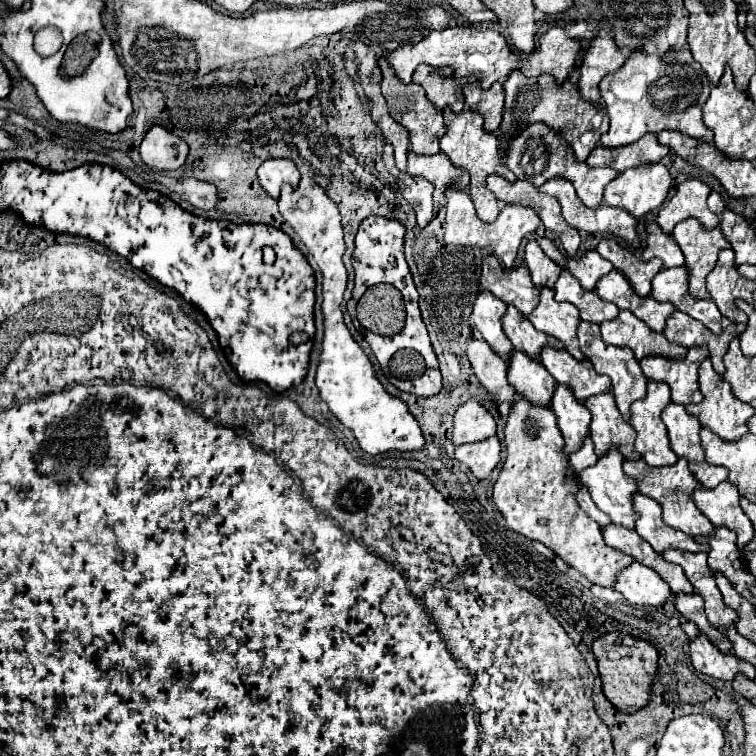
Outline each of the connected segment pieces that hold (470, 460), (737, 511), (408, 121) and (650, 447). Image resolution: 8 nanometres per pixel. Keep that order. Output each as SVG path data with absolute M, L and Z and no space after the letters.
M493 436L485 442L457 446L455 458L465 464L475 478L489 478L495 466L501 462L501 442L497 436Z
M729 482L719 484L713 490L699 488L693 492L693 502L697 508L715 524L725 526L737 534L737 548L743 550L749 540L753 540L753 526L751 520L745 516L745 512L739 506L739 494L737 488Z
M381 58L379 66L383 70L383 80L381 80L381 92L387 100L389 106L389 114L393 120L397 120L399 124L403 124L409 134L411 134L411 150L419 152L419 154L435 154L439 152L439 140L445 134L445 124L443 124L443 116L439 110L435 110L435 106L427 100L425 90L417 84L403 84L397 80L393 68Z
M649 382L647 396L631 408L631 426L637 432L635 450L649 466L673 466L677 462L677 456L673 456L669 448L667 428L661 422L661 412L669 402L669 386L663 382Z

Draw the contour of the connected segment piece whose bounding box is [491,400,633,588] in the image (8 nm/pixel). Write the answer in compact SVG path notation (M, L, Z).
M517 400L505 426L505 448L507 458L493 486L491 498L505 516L507 526L513 532L545 544L567 566L577 568L593 584L613 588L617 572L627 568L633 558L615 548L609 548L603 542L603 534L597 522L581 512L581 506L575 500L579 476L569 466L567 456L561 452L563 438L553 410L531 406L527 400Z

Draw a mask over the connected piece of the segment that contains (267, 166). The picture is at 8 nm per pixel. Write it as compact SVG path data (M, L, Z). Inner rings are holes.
M265 160L259 166L257 176L259 176L263 190L271 198L279 198L279 190L281 190L283 182L289 182L293 188L297 188L297 184L301 180L301 174L291 160Z

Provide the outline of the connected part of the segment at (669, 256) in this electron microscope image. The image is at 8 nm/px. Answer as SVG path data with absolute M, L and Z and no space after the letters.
M647 222L647 248L643 252L643 260L661 258L663 268L683 266L683 252L671 236L665 236L655 222Z

